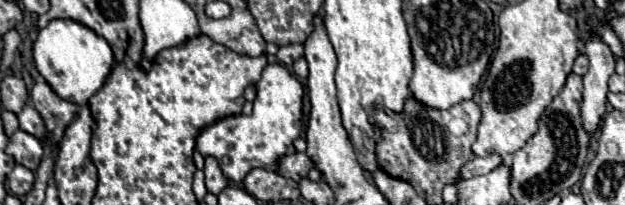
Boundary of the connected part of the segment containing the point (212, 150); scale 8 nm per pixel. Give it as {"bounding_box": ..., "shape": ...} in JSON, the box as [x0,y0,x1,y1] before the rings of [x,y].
{"bounding_box":[197,65,303,183],"shape":[[[267,65],[255,87],[257,97],[251,115],[225,117],[205,127],[197,137],[197,151],[205,157],[215,157],[223,175],[233,183],[241,183],[245,175],[257,167],[277,171],[277,161],[295,153],[293,141],[303,129],[303,85],[283,65]]]}

